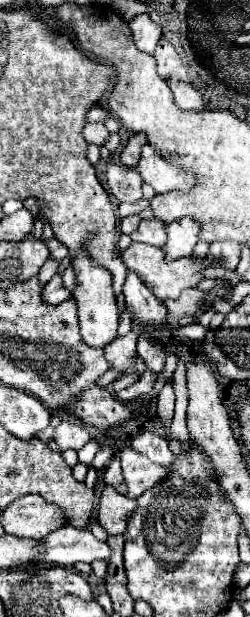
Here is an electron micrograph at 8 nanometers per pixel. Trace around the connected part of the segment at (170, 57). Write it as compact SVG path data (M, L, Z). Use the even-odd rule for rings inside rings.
M161 39L157 43L157 49L155 49L155 59L157 59L157 73L163 77L163 79L171 79L171 77L179 77L179 79L185 79L185 65L181 63L181 57L177 55L175 47L167 41L167 39Z

